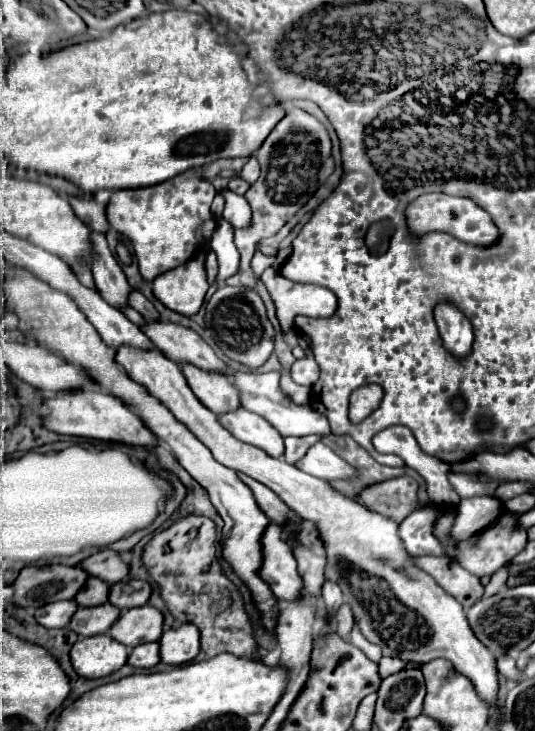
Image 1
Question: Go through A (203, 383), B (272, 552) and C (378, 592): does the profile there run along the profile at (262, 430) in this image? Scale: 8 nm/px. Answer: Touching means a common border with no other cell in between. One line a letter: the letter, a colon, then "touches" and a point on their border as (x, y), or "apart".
A: touches (228, 410)
B: apart
C: touches (245, 441)

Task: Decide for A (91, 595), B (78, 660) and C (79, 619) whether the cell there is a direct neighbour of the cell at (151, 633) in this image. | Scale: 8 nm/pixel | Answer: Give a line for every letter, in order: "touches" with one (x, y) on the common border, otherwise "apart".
A: apart
B: touches (118, 641)
C: touches (115, 621)

